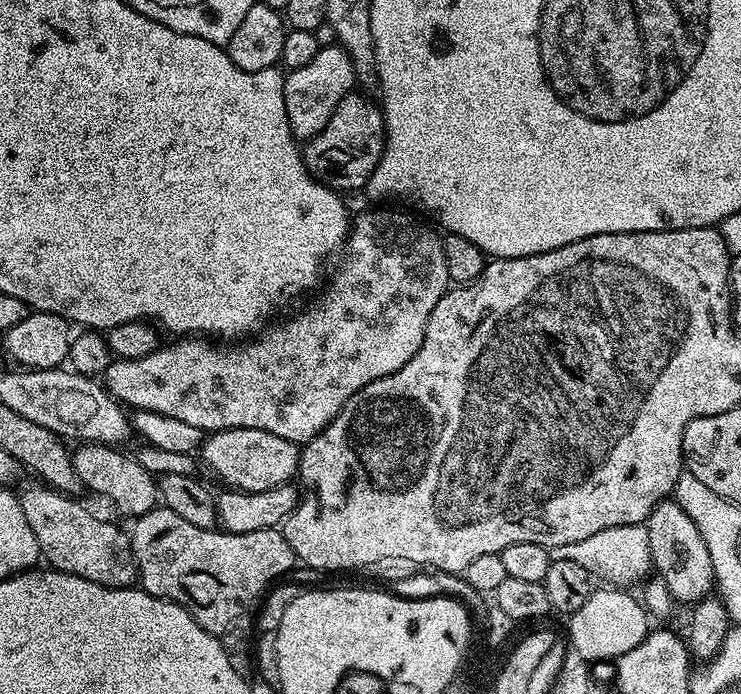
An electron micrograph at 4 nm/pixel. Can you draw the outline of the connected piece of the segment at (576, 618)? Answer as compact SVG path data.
M605 587L605 592L600 590L593 591L590 599L582 605L577 612L571 613L570 619L572 620L568 624L568 632L572 635L570 639L571 647L578 650L578 654L582 654L590 662L597 662L596 660L608 660L613 658L619 658L621 656L628 655L630 650L634 650L650 631L650 625L648 625L649 613L646 611L645 605L641 603L639 599L636 600L631 596L631 591L617 590L615 587Z

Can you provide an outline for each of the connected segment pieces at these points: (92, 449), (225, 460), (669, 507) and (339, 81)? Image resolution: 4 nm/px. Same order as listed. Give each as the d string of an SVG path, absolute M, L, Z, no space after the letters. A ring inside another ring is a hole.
M80 442L71 449L72 476L80 479L92 492L100 496L108 496L108 500L120 512L129 518L146 514L158 504L158 480L151 476L138 461L119 447L107 444Z
M222 428L205 439L198 449L201 456L218 475L234 480L243 491L265 492L287 484L297 475L300 466L301 445L278 434L257 428Z
M669 498L648 515L646 527L650 534L650 554L652 555L652 568L658 579L666 586L673 601L677 605L688 604L695 606L700 600L713 595L715 580L714 566L711 565L710 551L706 548L706 539L702 538L699 528L694 524L693 518L686 514L686 510L676 503L675 499Z
M340 46L333 47L321 47L320 52L314 54L314 58L310 58L310 62L306 62L306 66L291 69L287 73L288 77L283 77L284 95L282 97L282 111L286 117L286 122L292 127L293 137L297 141L307 142L313 136L317 136L326 126L326 122L330 122L338 102L342 102L342 98L353 91L352 83L357 83L358 77L353 67L352 57L348 55L344 48Z

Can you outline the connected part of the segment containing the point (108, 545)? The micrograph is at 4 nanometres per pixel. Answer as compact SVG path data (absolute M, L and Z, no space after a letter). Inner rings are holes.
M40 486L21 491L18 499L43 559L48 559L52 563L49 565L57 572L68 572L71 576L81 576L95 584L106 584L110 588L129 587L138 576L129 533L99 520L78 501L56 492L60 490Z

